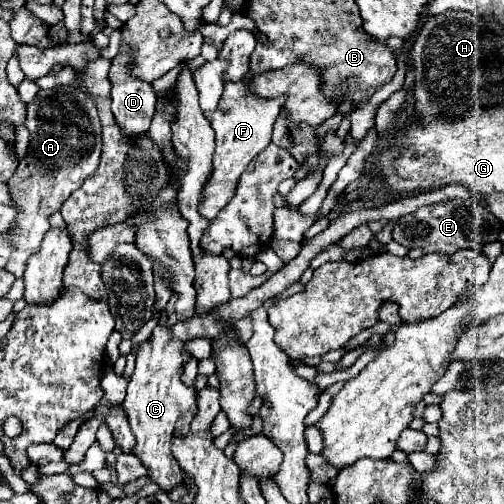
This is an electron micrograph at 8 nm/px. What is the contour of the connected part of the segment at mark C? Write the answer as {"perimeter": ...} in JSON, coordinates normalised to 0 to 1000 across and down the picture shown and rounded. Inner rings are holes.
{"perimeter":[[[321,617],[302,669],[290,681],[278,681],[270,732],[262,756],[254,760],[246,804],[262,859],[270,863],[266,899],[274,903],[282,923],[294,927],[294,942],[306,950],[306,958],[333,974],[365,958],[365,935],[341,903],[337,883],[345,863],[367,863],[377,853],[377,839],[391,817],[391,788],[389,776],[369,768],[357,752],[361,732],[381,712],[381,704],[369,696],[369,677],[349,673],[329,637],[333,625],[329,617]],[[357,823],[365,825],[365,841],[359,845],[349,841]]]}

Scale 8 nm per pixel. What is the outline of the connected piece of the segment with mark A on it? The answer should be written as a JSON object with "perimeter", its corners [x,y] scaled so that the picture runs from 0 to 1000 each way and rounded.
{"perimeter":[[[159,173],[83,177],[75,196],[56,208],[52,256],[60,260],[60,296],[48,319],[36,323],[28,351],[16,359],[24,395],[44,411],[32,427],[32,446],[16,458],[28,470],[32,502],[20,506],[12,538],[36,554],[52,534],[52,518],[79,494],[83,470],[99,454],[95,427],[115,419],[123,403],[163,367],[163,359],[190,343],[202,304],[202,248],[179,185]]]}

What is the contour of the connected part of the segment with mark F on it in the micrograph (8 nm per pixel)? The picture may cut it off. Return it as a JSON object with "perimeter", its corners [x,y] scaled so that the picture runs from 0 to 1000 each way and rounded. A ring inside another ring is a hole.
{"perimeter":[[[492,141],[492,149],[472,165],[452,165],[444,177],[444,188],[433,204],[433,216],[409,224],[417,232],[421,256],[429,260],[429,300],[425,300],[425,343],[409,367],[405,395],[397,403],[397,423],[413,431],[417,438],[433,427],[437,415],[448,411],[448,403],[464,391],[472,351],[488,339],[492,323],[536,288],[540,280],[540,248],[556,224],[556,212],[563,208],[567,188],[548,196],[520,196],[504,185],[496,185],[496,161],[504,157],[504,145]]]}

